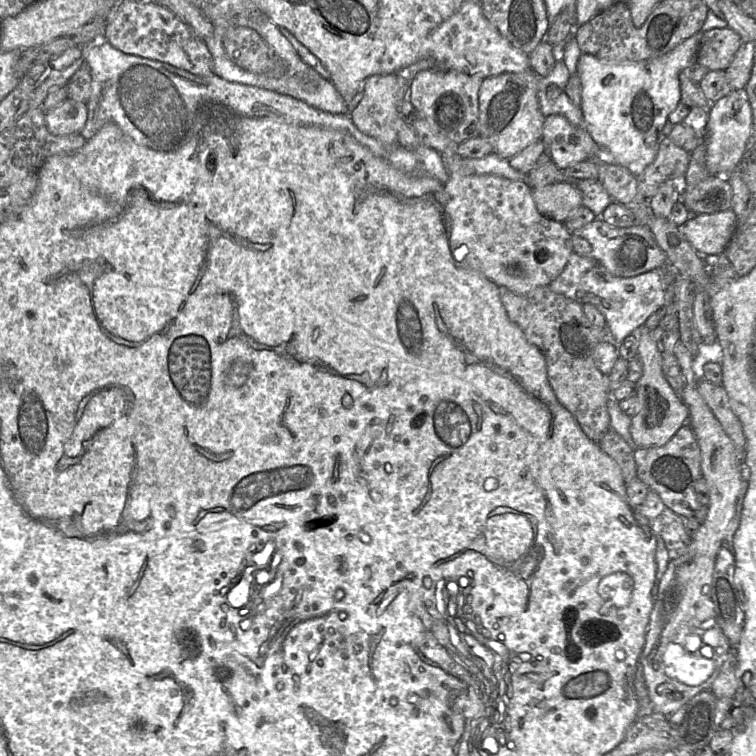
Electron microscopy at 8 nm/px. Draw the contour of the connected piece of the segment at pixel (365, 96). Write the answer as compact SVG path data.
M398 74L373 75L364 82L362 98L349 117L362 133L377 139L385 147L397 146L394 122L401 115L399 103L406 98L409 99L409 90L409 83Z

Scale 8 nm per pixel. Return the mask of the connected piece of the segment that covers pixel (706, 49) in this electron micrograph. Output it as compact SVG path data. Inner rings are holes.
M714 28L702 33L695 63L709 71L726 70L742 44L741 37L731 28Z

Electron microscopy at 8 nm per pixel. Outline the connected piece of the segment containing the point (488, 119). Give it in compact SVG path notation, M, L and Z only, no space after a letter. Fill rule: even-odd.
M532 70L507 72L483 80L479 89L479 137L493 145L493 153L511 159L527 146L540 140L546 117L538 101L540 77Z

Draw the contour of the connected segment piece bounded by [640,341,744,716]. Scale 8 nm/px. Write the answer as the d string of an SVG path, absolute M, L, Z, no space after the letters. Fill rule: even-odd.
M681 341L675 345L674 356L685 378L686 385L680 398L688 408L687 424L692 428L700 448L701 473L707 483L709 504L706 518L691 538L686 550L680 556L670 559L668 563L650 613L645 643L640 656L640 665L653 713L664 716L684 706L699 692L709 689L730 655L731 646L717 624L710 593L716 556L724 545L726 531L735 515L744 480L743 450L736 448L698 392L698 382L704 379L702 368L697 369L695 357ZM671 643L682 645L690 651L687 656L692 657L692 662L675 667L677 673L675 678L665 673L663 664L663 655ZM700 646L708 646L712 657L708 658L698 652Z

